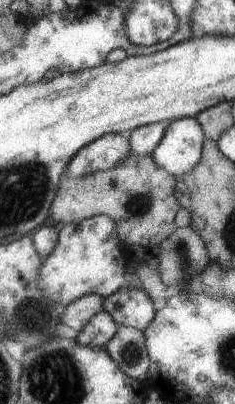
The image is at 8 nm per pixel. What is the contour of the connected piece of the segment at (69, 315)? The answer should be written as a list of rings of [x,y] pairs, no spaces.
[[[90,294],[77,299],[62,311],[65,325],[80,333],[91,319],[105,311],[105,298],[98,294]]]

